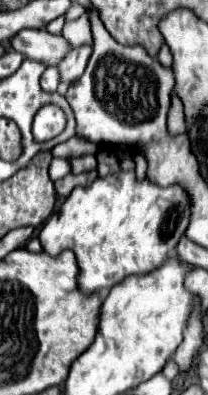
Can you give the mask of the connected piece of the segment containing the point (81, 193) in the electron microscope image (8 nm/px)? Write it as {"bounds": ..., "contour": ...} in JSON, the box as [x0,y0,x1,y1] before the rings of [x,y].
{"bounds":[39,172,189,294],"contour":[[[119,172],[109,174],[107,178],[97,178],[87,188],[75,188],[69,198],[63,202],[57,214],[53,214],[39,232],[39,242],[43,252],[49,256],[57,256],[63,250],[73,250],[79,264],[77,286],[85,294],[93,292],[107,292],[115,284],[119,284],[127,276],[141,276],[157,270],[175,250],[179,238],[185,234],[189,224],[189,196],[181,186],[159,188],[151,184],[147,178],[139,182],[135,172]]]}

